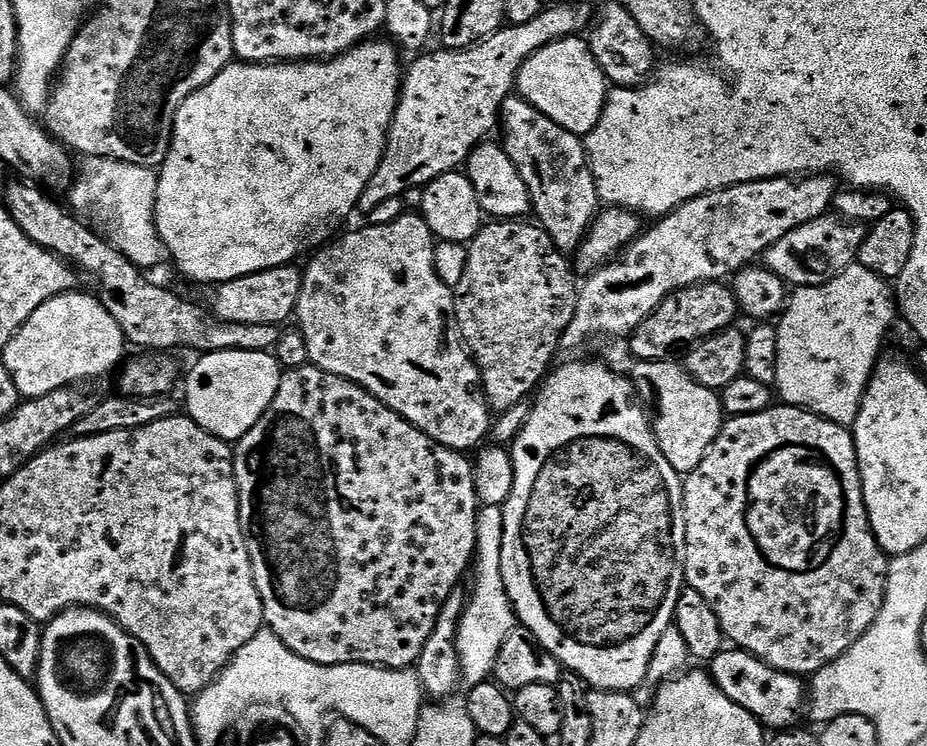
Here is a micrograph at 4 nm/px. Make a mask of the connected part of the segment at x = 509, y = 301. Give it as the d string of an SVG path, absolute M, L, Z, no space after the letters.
M488 222L481 227L478 235L467 245L468 261L466 262L466 271L462 274L458 288L464 291L464 297L459 297L454 313L455 319L460 319L460 332L463 343L466 345L471 357L476 361L476 366L480 370L480 383L484 393L484 399L487 400L489 409L493 413L499 414L510 410L516 404L523 404L539 389L542 381L547 377L550 369L553 367L552 359L556 352L561 351L560 335L570 326L574 318L576 309L576 298L578 295L578 276L570 263L569 257L557 248L556 243L550 238L550 234L535 223L524 224L528 222Z

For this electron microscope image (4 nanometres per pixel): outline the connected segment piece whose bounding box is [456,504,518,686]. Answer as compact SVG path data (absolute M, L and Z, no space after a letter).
M501 506L481 507L476 518L476 554L472 576L472 593L466 596L464 613L456 635L456 649L460 659L460 675L465 685L483 684L495 673L498 650L509 634L518 626L516 612L508 597L502 578L502 534L504 510Z

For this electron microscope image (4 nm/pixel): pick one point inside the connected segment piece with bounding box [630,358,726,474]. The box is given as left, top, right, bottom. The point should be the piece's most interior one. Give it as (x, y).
(688, 417)

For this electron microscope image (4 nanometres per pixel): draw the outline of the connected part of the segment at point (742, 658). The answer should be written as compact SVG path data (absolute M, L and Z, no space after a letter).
M725 650L719 652L710 662L710 675L712 681L722 690L722 694L726 694L726 698L730 698L738 706L742 706L742 710L746 710L756 720L760 721L765 729L787 730L799 721L796 719L802 716L802 713L805 711L805 681L799 676L792 676L789 672L774 670L770 666L766 666L766 662L762 662L756 656L751 656L749 652L741 652L739 650Z

